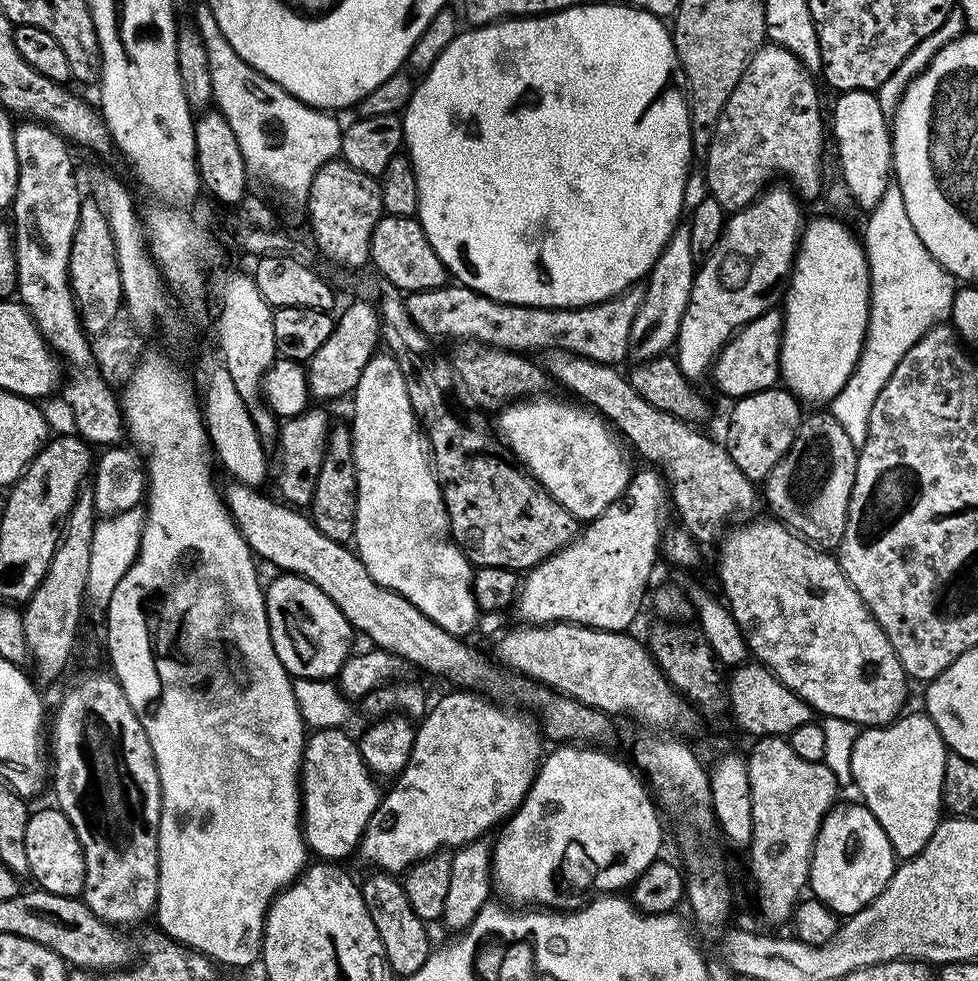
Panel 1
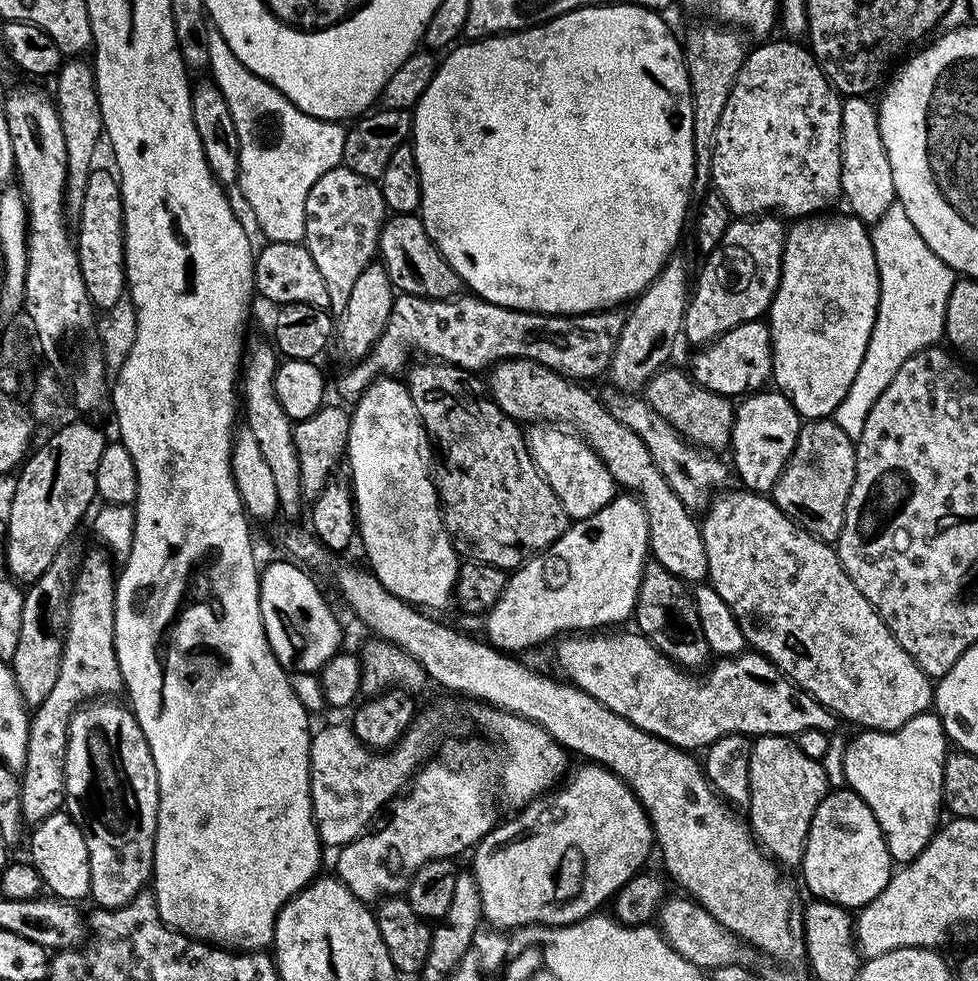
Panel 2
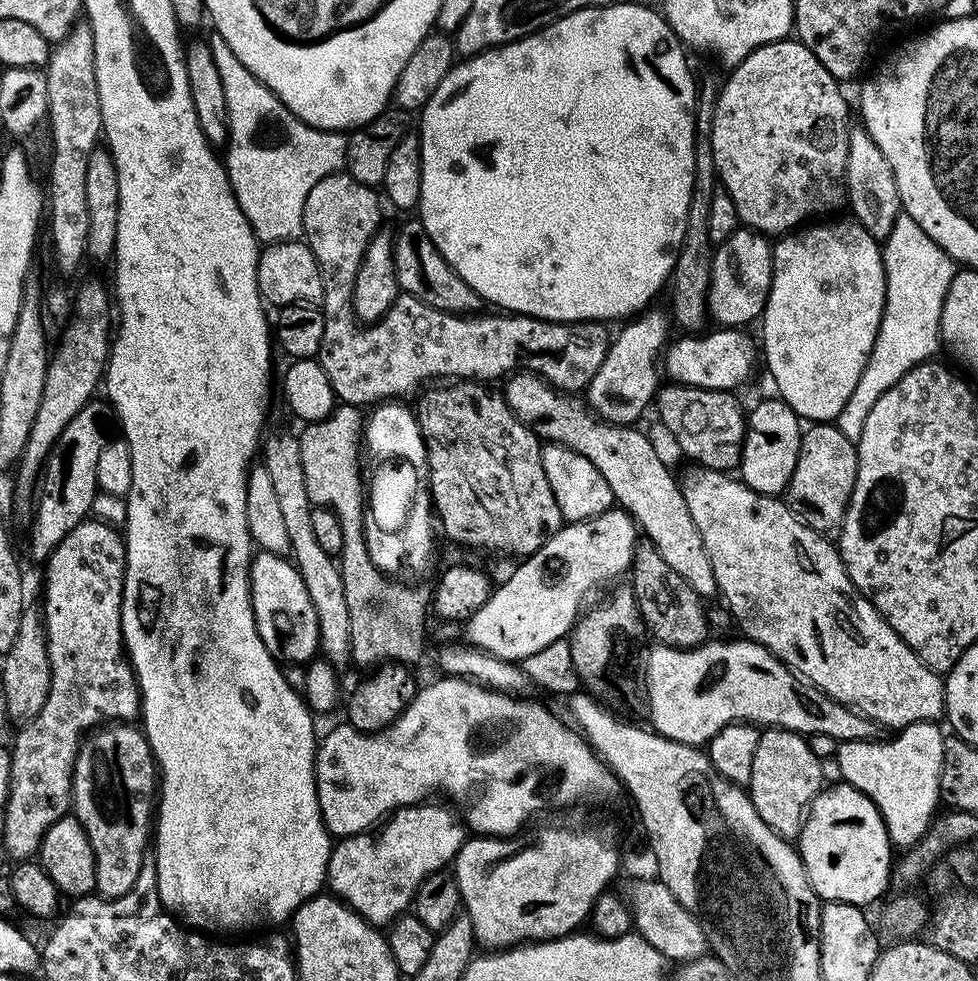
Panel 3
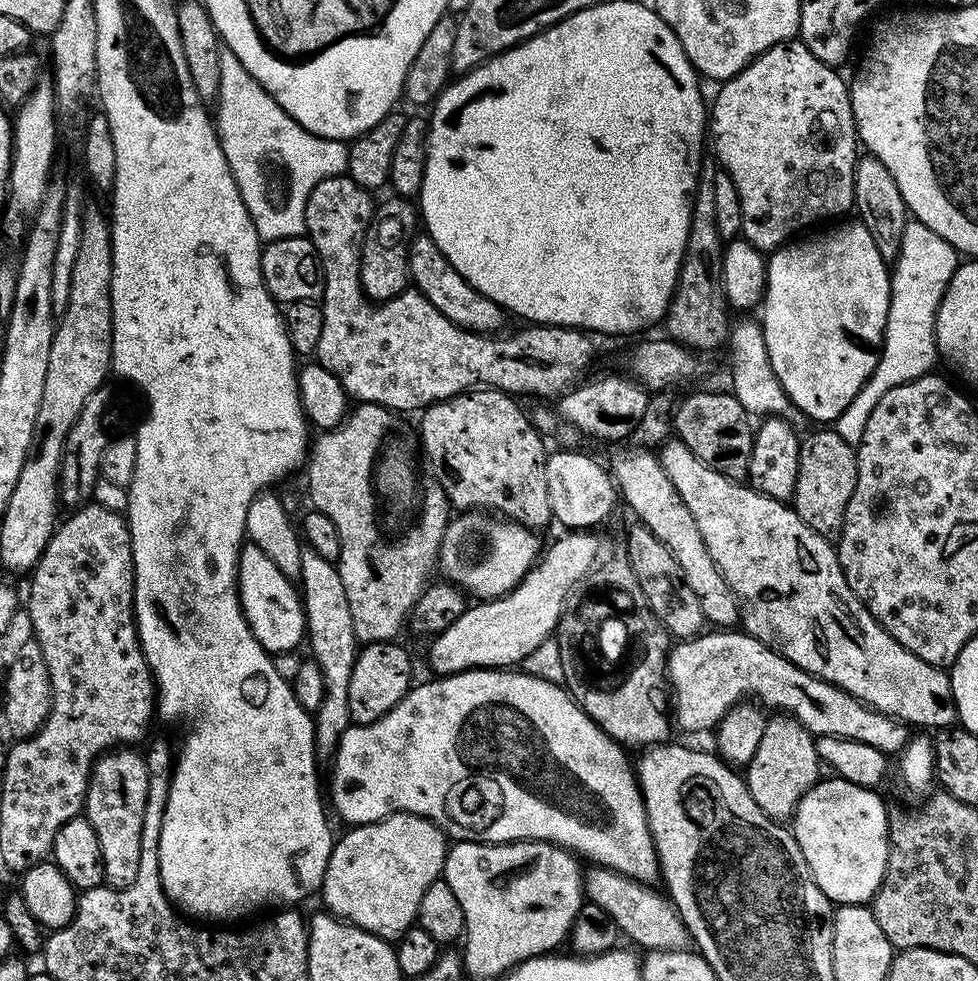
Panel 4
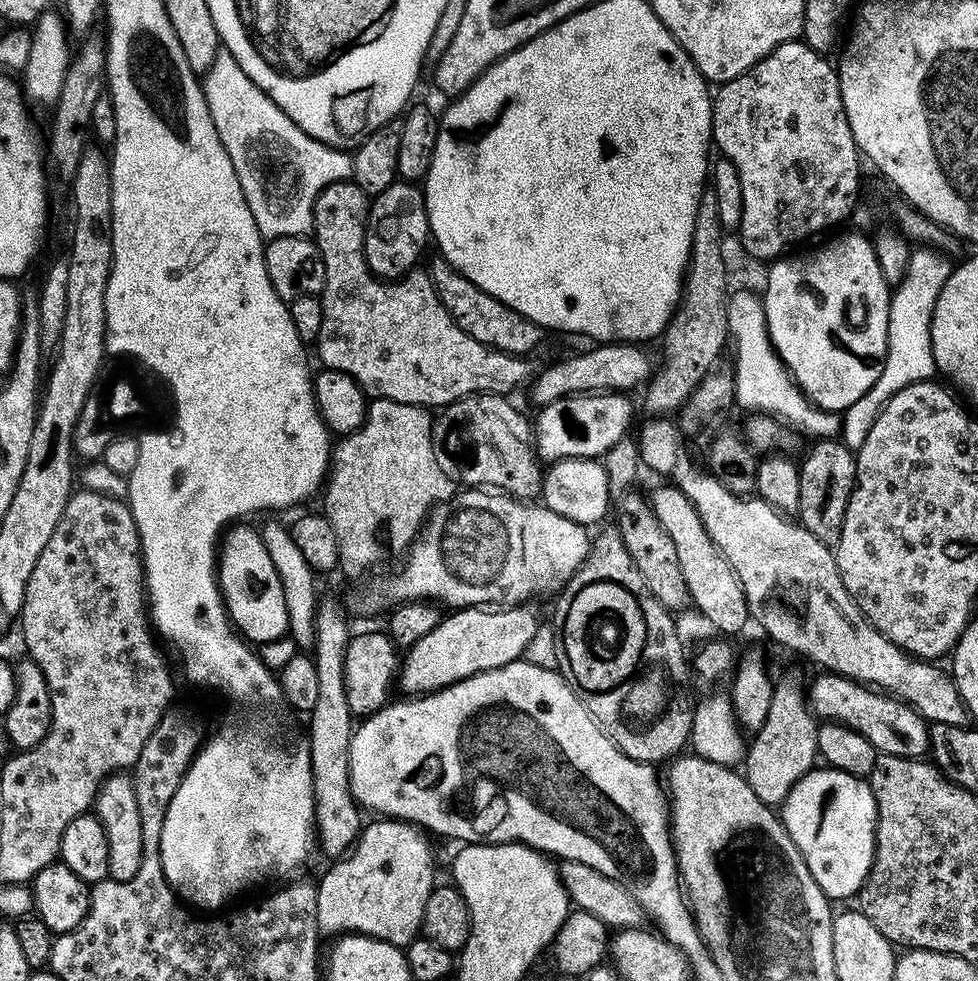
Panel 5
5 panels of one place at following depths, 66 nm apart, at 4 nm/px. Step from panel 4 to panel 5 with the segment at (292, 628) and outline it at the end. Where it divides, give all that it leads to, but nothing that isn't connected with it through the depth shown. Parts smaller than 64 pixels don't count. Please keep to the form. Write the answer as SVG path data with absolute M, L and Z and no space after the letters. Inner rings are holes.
M244 522L229 527L222 537L219 552L220 580L218 579L218 587L224 594L224 607L228 609L235 631L245 641L256 646L283 639L288 632L286 598L282 594L282 582L278 578L278 570L274 570L274 562L270 562L270 554L266 554L266 546L262 542L259 531L255 527L247 528Z

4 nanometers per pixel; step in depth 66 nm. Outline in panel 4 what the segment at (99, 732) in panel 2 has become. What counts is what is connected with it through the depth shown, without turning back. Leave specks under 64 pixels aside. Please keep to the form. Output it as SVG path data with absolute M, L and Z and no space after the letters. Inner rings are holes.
M121 746L115 750L109 750L100 757L92 766L92 773L88 779L88 789L84 792L83 815L88 817L90 826L94 826L94 834L98 834L98 846L102 850L102 866L104 867L104 879L107 887L125 888L130 886L130 882L134 882L134 878L138 878L138 862L142 862L142 814L146 814L146 794L148 793L148 771L146 770L146 762L141 753L136 753L137 749L132 746Z

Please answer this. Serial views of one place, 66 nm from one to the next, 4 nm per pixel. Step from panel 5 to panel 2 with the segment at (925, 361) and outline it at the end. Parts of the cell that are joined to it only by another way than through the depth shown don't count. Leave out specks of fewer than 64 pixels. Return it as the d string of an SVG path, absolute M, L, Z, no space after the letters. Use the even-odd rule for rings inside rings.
M899 202L892 204L890 210L882 214L880 221L871 225L870 231L880 275L878 314L866 346L866 358L862 358L858 375L850 390L846 390L846 398L838 402L834 413L836 424L846 430L853 442L862 438L870 406L878 402L882 390L890 384L903 362L922 350L939 345L945 339L946 306L950 302L950 290L958 279L950 265L942 262L942 258L938 258L938 254L926 246L922 234L914 230L914 222L910 222Z

